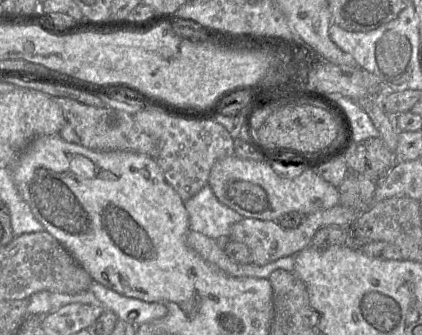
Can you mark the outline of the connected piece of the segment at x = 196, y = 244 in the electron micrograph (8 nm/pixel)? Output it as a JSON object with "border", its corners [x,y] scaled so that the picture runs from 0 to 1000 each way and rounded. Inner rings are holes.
{"border":[[[448,687],[443,704],[445,731],[493,782],[512,791],[526,812],[555,827],[637,830],[652,806],[668,803],[694,809],[699,764],[678,764],[640,782],[630,791],[602,785],[571,788],[547,776],[521,737],[512,713],[483,699]]]}

